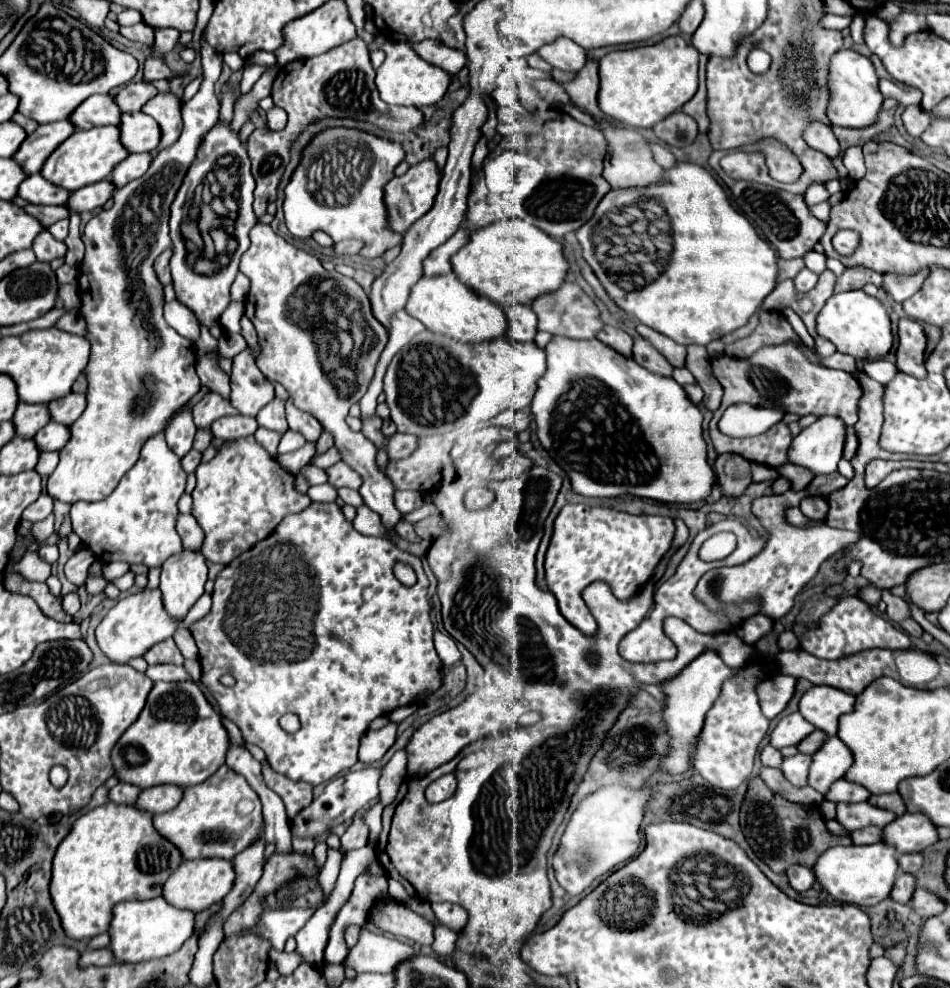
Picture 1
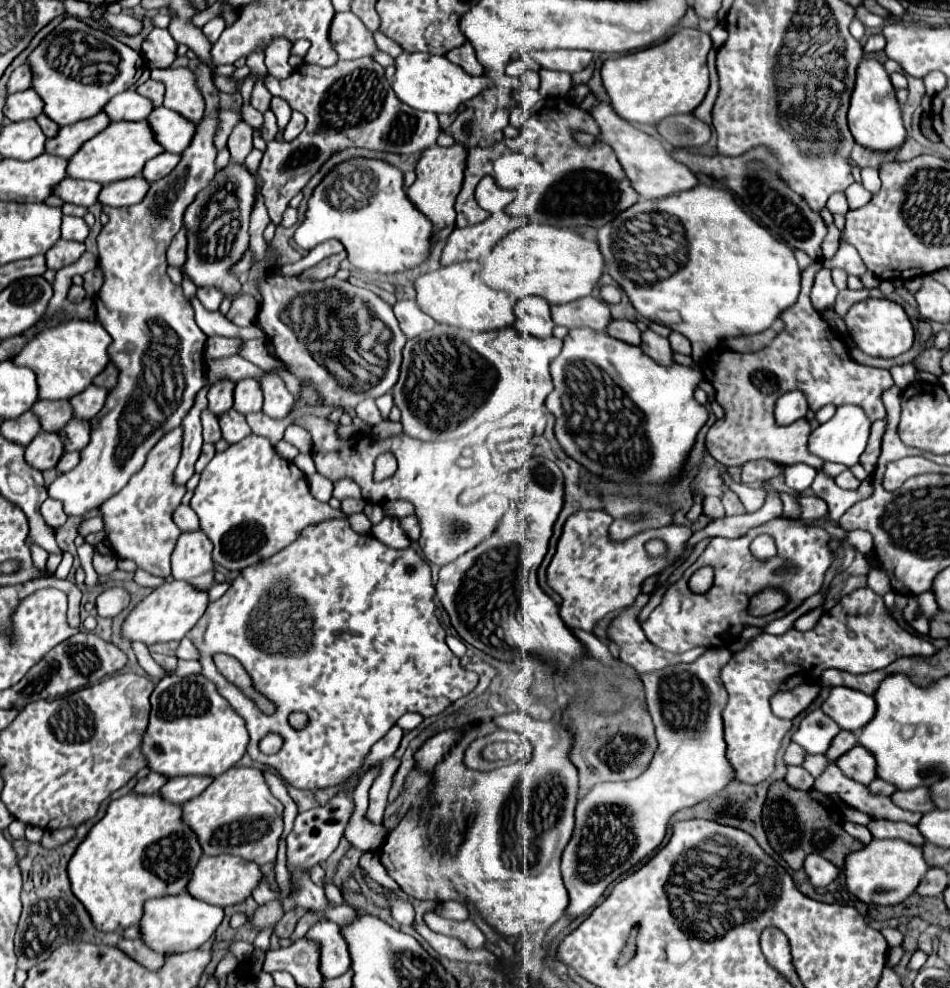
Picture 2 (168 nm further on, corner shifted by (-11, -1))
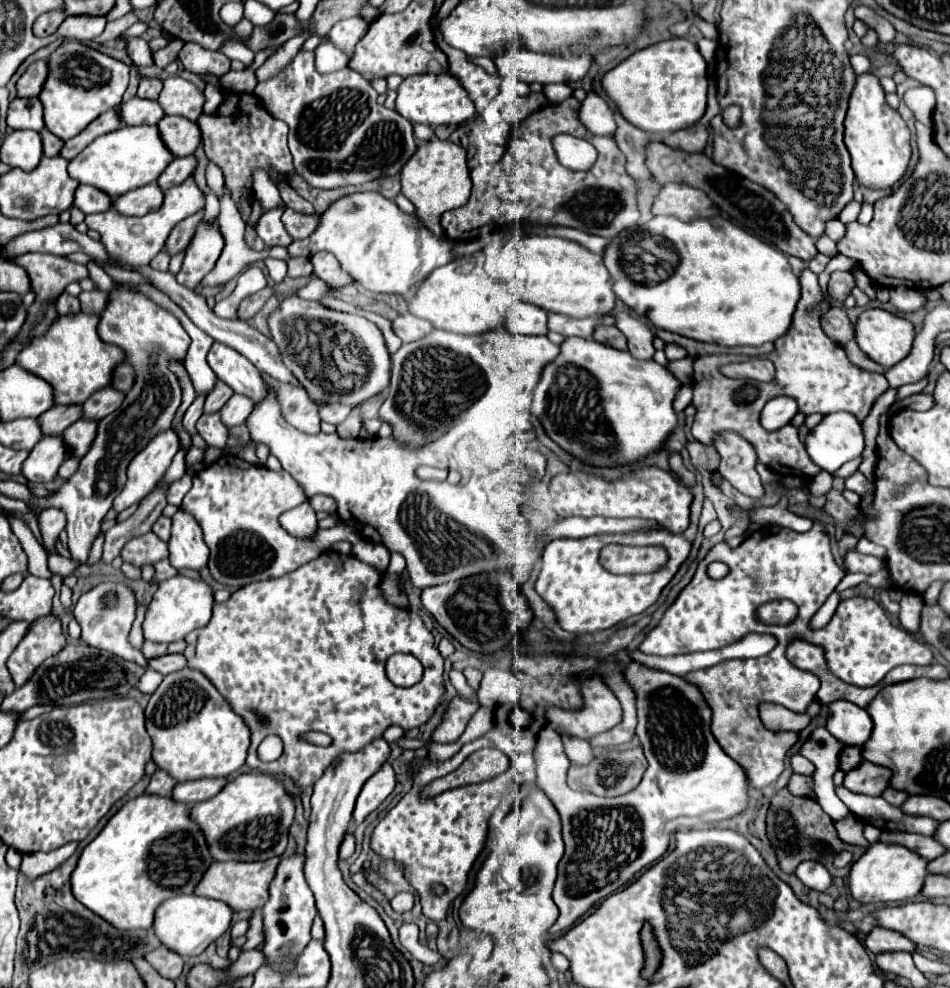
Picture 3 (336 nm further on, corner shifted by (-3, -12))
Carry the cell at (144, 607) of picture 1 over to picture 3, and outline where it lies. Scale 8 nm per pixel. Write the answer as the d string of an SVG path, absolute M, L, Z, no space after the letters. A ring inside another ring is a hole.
M175 575L159 583L159 589L155 591L145 613L143 635L147 641L165 643L165 645L181 641L193 629L205 627L209 623L211 607L213 607L213 591L205 581L195 581L185 575Z

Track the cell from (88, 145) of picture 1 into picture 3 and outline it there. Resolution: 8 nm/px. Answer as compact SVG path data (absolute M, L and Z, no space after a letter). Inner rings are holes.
M155 125L147 127L119 127L103 137L97 137L91 145L87 145L73 161L69 161L69 175L83 185L93 185L99 191L107 193L111 199L153 183L159 173L171 163L173 155L167 151L163 141L159 139L159 131Z

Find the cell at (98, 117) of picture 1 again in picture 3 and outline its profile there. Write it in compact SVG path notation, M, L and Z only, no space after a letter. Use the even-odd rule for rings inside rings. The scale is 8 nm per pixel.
M133 97L119 107L119 119L123 125L157 125L163 117L163 109L157 101Z

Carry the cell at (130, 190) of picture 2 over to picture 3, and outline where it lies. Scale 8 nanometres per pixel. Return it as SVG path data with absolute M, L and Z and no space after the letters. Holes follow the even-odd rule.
M155 183L127 191L125 195L117 197L111 205L111 209L115 209L121 215L147 215L155 209L159 209L159 203L163 203L163 191L159 187L155 187Z

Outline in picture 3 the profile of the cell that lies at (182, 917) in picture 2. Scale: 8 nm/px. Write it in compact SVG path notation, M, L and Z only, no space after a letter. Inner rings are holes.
M183 895L169 899L159 905L155 911L153 921L153 933L157 939L171 951L175 951L181 957L195 957L201 955L217 937L221 937L229 925L231 925L233 911L215 899L203 899L197 895Z

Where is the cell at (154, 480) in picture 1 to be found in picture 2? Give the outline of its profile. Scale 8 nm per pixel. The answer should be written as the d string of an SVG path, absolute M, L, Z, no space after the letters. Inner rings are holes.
M175 428L175 432L167 432L155 448L147 454L147 464L129 480L129 484L111 500L101 506L105 530L109 532L109 540L115 546L115 554L119 558L133 560L139 568L167 578L171 574L171 552L177 544L181 530L175 526L171 514L181 504L185 494L185 486L175 486L173 470L181 456L183 428Z

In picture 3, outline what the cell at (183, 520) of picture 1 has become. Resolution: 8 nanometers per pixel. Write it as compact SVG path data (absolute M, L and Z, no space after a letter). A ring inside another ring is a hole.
M159 517L157 523L153 525L153 533L157 533L163 541L169 541L171 537L171 517Z

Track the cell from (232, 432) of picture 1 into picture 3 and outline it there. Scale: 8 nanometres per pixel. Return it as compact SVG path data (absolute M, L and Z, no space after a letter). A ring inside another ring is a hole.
M219 413L215 415L201 415L199 423L197 423L197 431L199 435L211 445L211 447L217 447L221 451L227 451L229 449L229 429L223 425Z

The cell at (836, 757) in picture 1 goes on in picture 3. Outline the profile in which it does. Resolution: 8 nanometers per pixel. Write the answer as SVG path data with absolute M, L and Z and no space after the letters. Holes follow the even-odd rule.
M861 761L859 767L845 773L843 785L855 793L881 795L881 791L889 785L889 777L891 777L891 771L887 767L879 767L869 761Z

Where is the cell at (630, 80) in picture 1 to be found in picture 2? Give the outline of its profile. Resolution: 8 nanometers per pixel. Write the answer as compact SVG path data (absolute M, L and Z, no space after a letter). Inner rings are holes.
M681 28L661 44L605 60L601 66L601 78L613 110L621 118L641 124L657 124L667 116L693 112L703 102L709 88L709 50L709 34L693 28Z

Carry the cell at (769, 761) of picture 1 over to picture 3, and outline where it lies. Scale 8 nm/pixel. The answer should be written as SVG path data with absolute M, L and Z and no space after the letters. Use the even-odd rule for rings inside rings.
M799 753L791 757L791 767L793 767L793 771L799 773L799 775L811 775L811 773L813 773L813 765L811 765L805 757L801 757Z

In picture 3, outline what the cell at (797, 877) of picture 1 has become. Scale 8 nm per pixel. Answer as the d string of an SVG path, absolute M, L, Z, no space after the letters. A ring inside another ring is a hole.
M803 861L795 875L809 887L815 891L827 891L827 887L831 885L831 875L825 871L825 867L821 863L815 861Z

